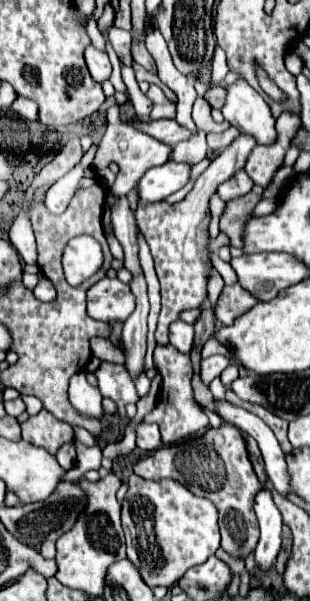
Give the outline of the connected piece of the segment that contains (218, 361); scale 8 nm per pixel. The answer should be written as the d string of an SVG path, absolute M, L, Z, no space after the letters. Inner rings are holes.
M213 355L213 357L207 357L201 361L201 379L205 385L209 385L215 377L221 375L221 371L229 365L231 361L223 355Z

